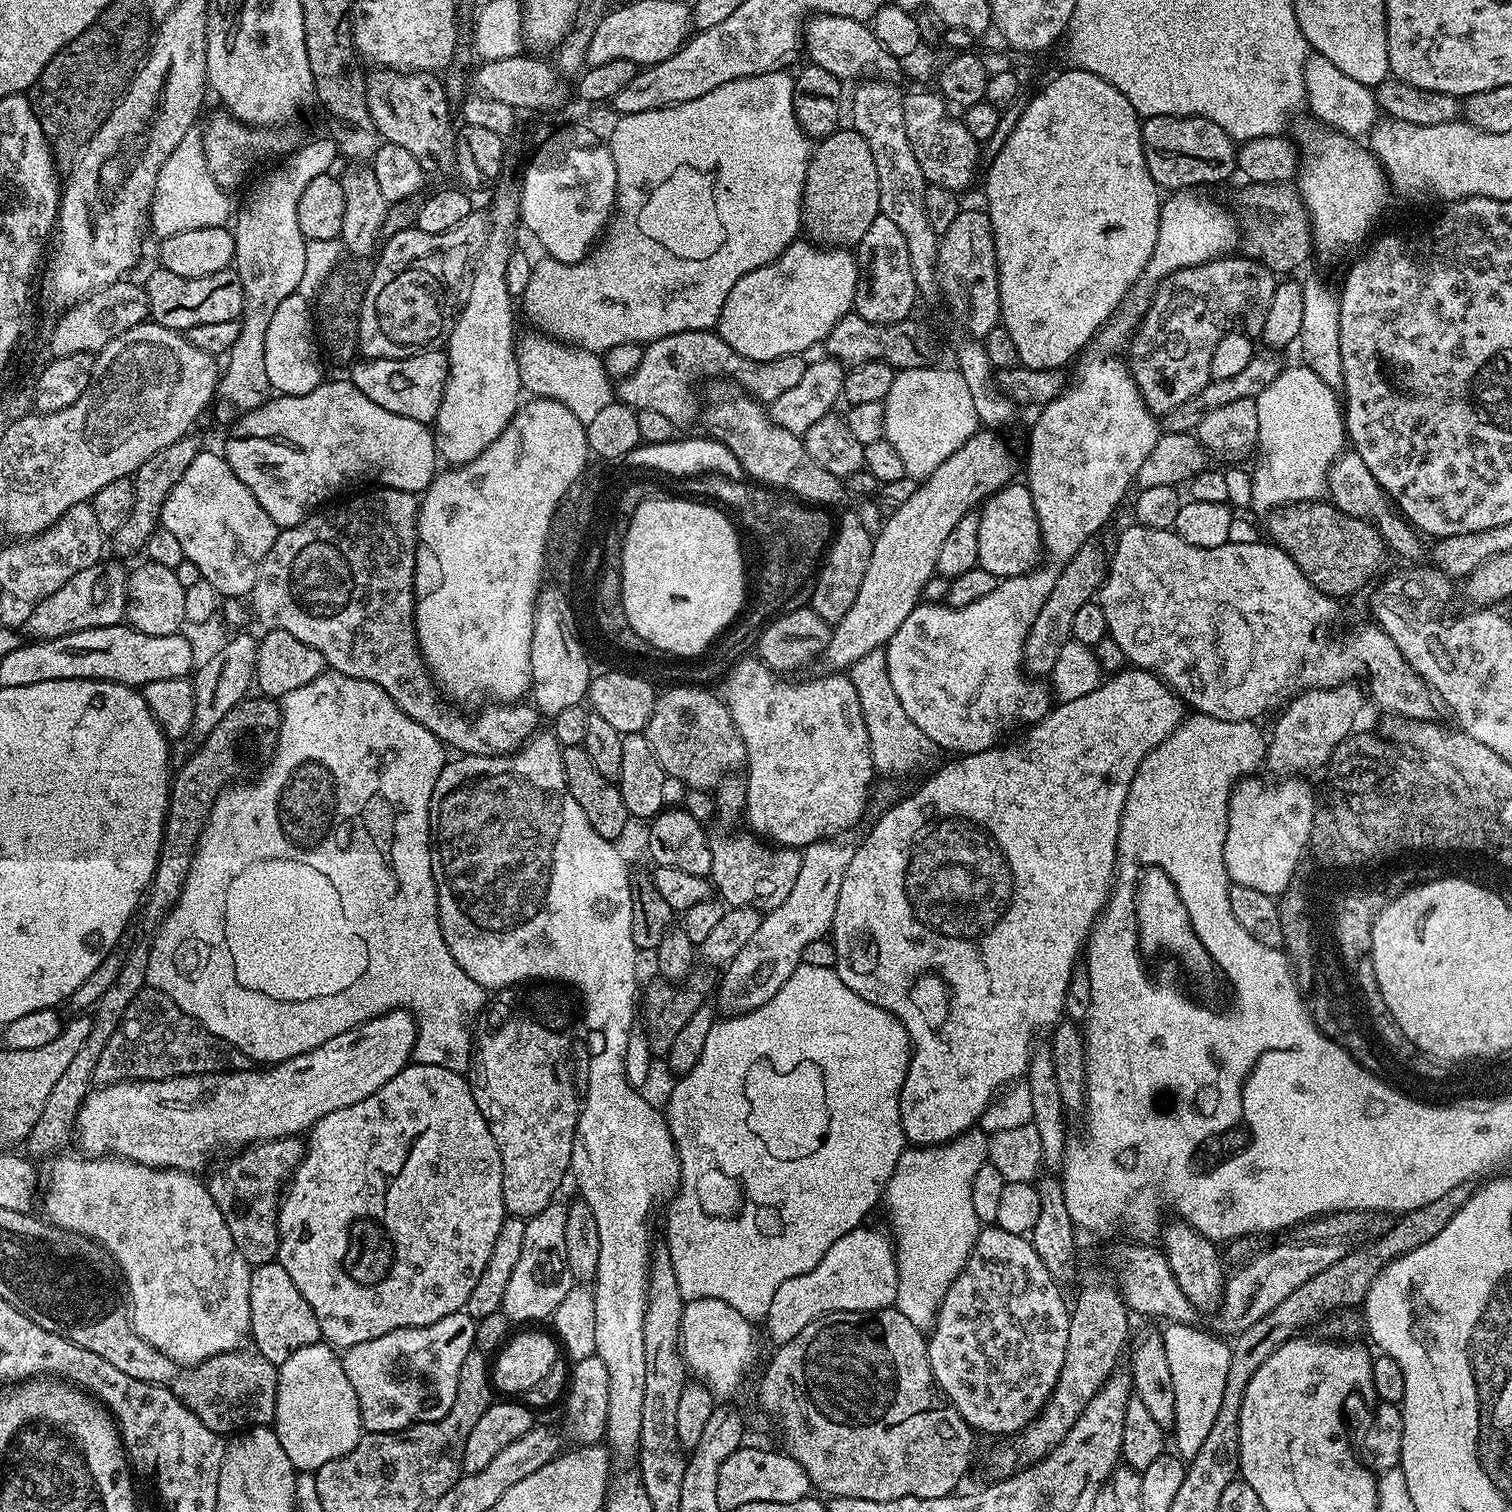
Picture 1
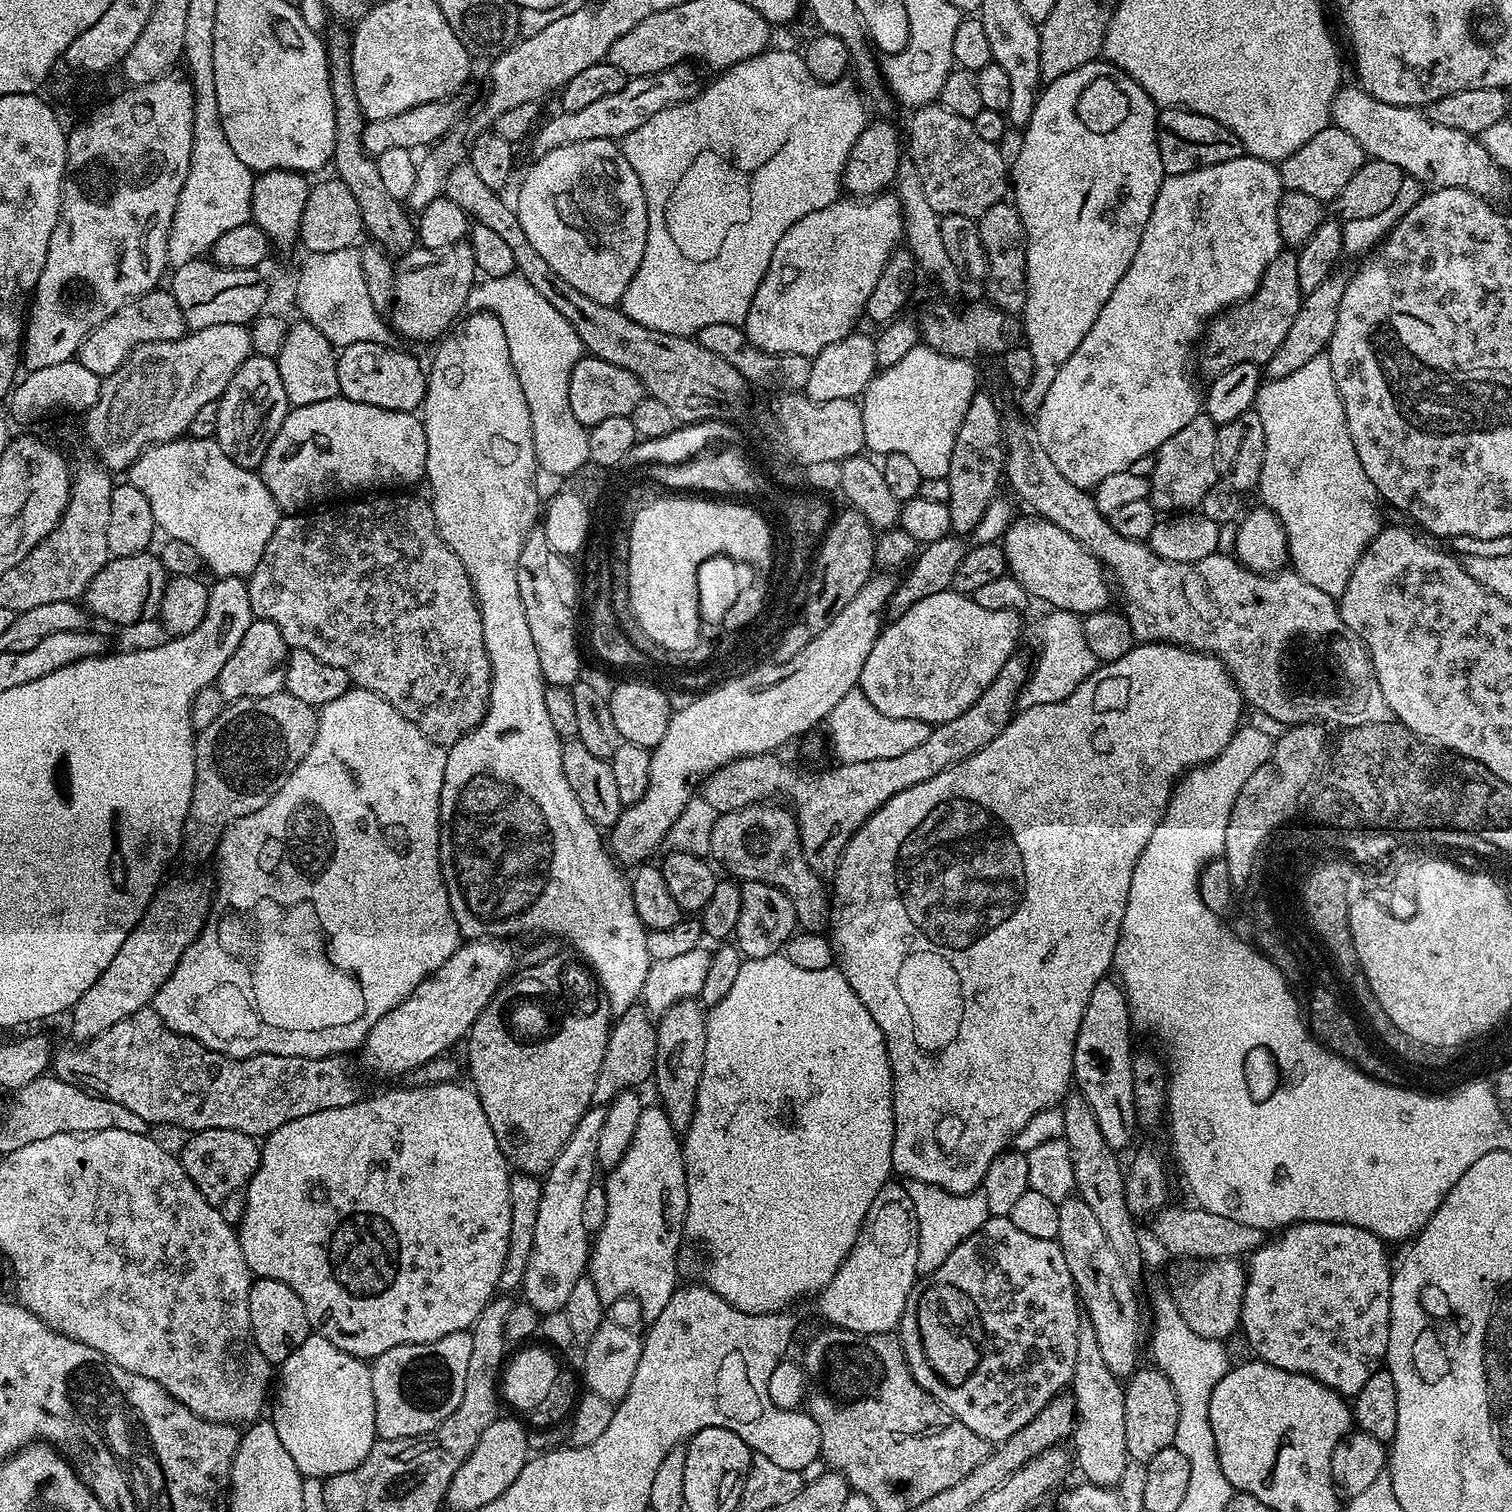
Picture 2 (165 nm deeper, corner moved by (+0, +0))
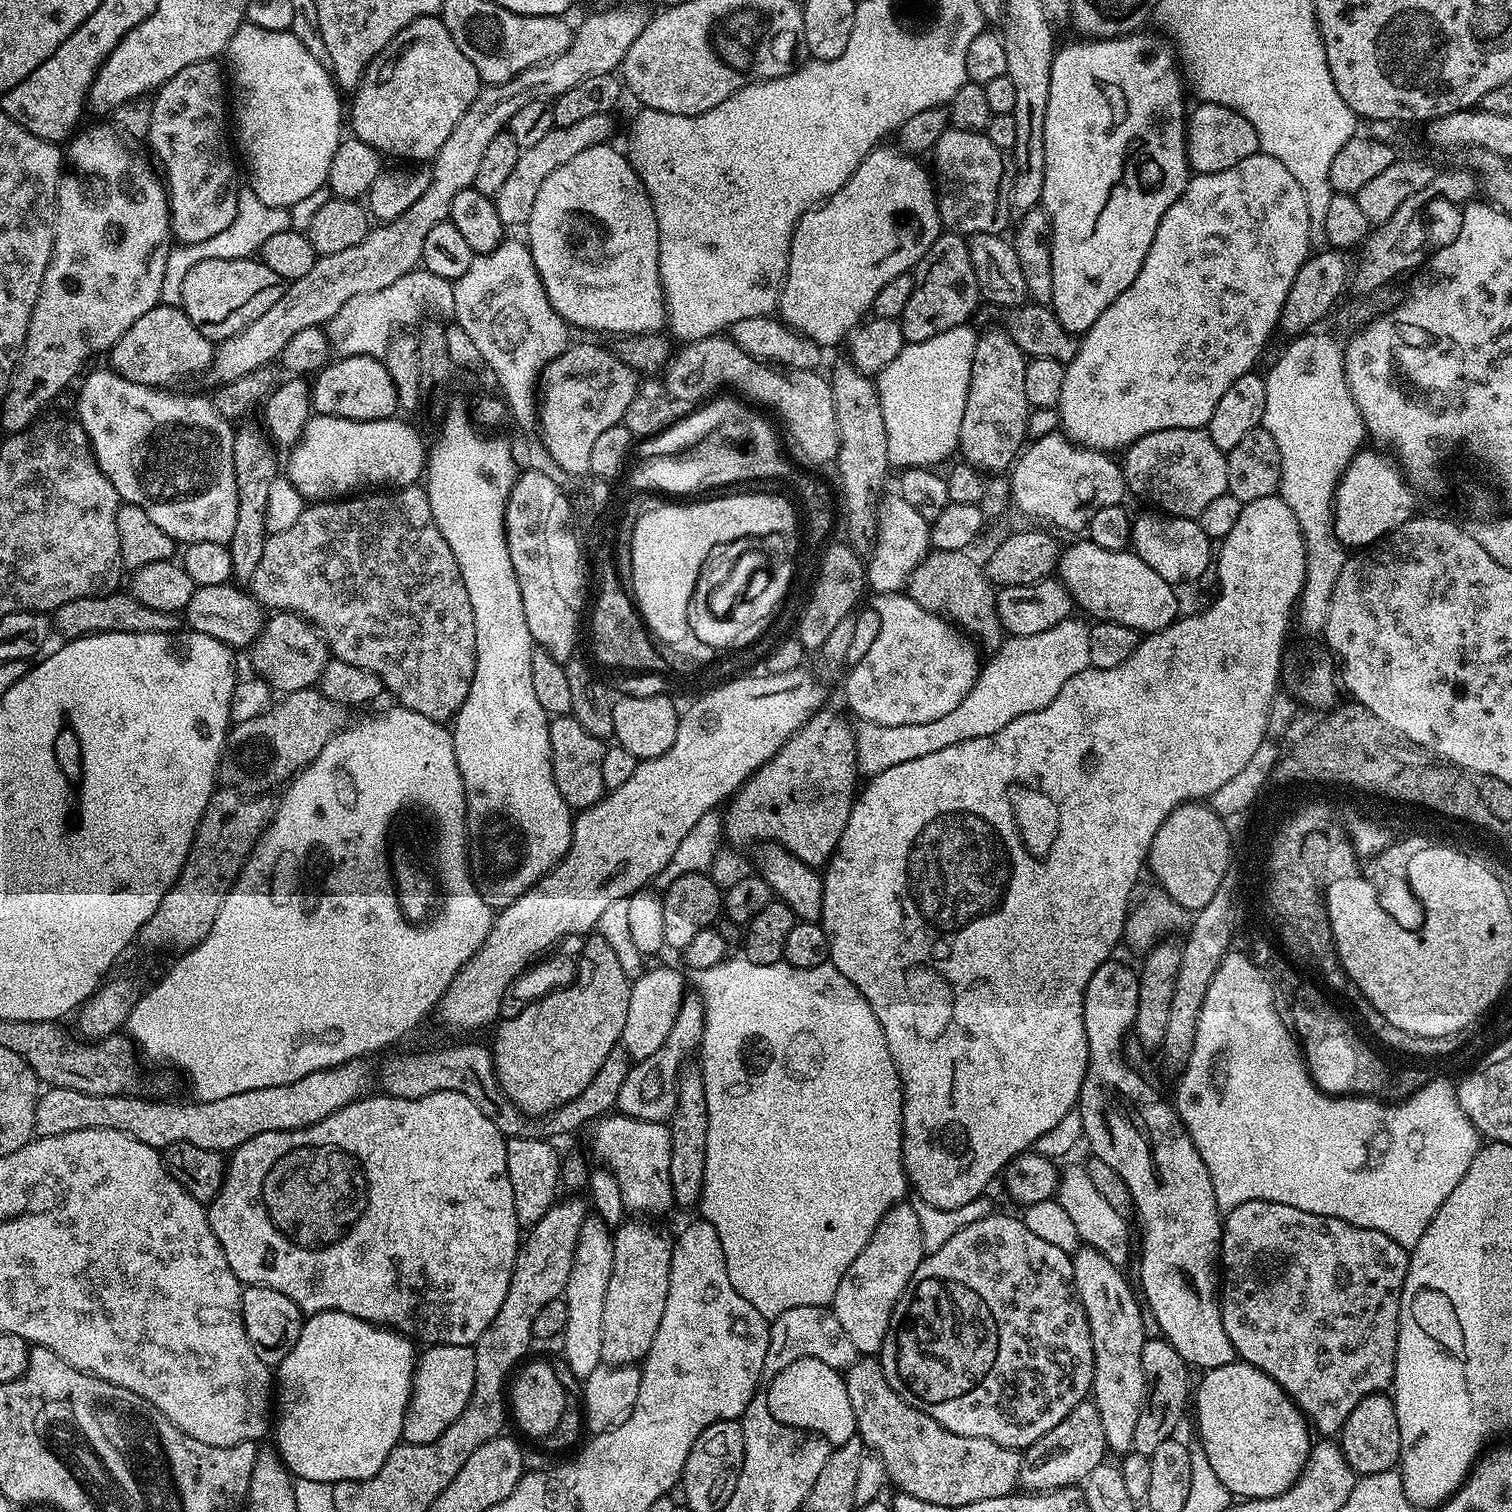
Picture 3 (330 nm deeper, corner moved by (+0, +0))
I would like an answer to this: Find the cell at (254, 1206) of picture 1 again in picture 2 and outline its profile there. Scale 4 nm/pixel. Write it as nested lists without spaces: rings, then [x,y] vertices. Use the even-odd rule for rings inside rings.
[[[202,1130],[191,1133],[187,1138],[189,1140],[181,1146],[180,1152],[178,1151],[180,1165],[184,1167],[194,1186],[198,1186],[198,1190],[210,1202],[210,1206],[214,1206],[214,1210],[218,1210],[218,1214],[222,1214],[222,1218],[226,1218],[228,1224],[239,1225],[250,1178],[254,1178],[260,1165],[261,1145],[253,1137],[242,1134],[238,1130]]]

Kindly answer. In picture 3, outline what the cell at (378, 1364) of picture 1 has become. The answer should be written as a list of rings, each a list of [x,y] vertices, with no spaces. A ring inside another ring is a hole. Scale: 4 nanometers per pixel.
[[[433,1344],[419,1353],[412,1372],[412,1393],[404,1415],[403,1439],[409,1444],[429,1444],[438,1439],[462,1414],[474,1390],[475,1351],[469,1345]]]

